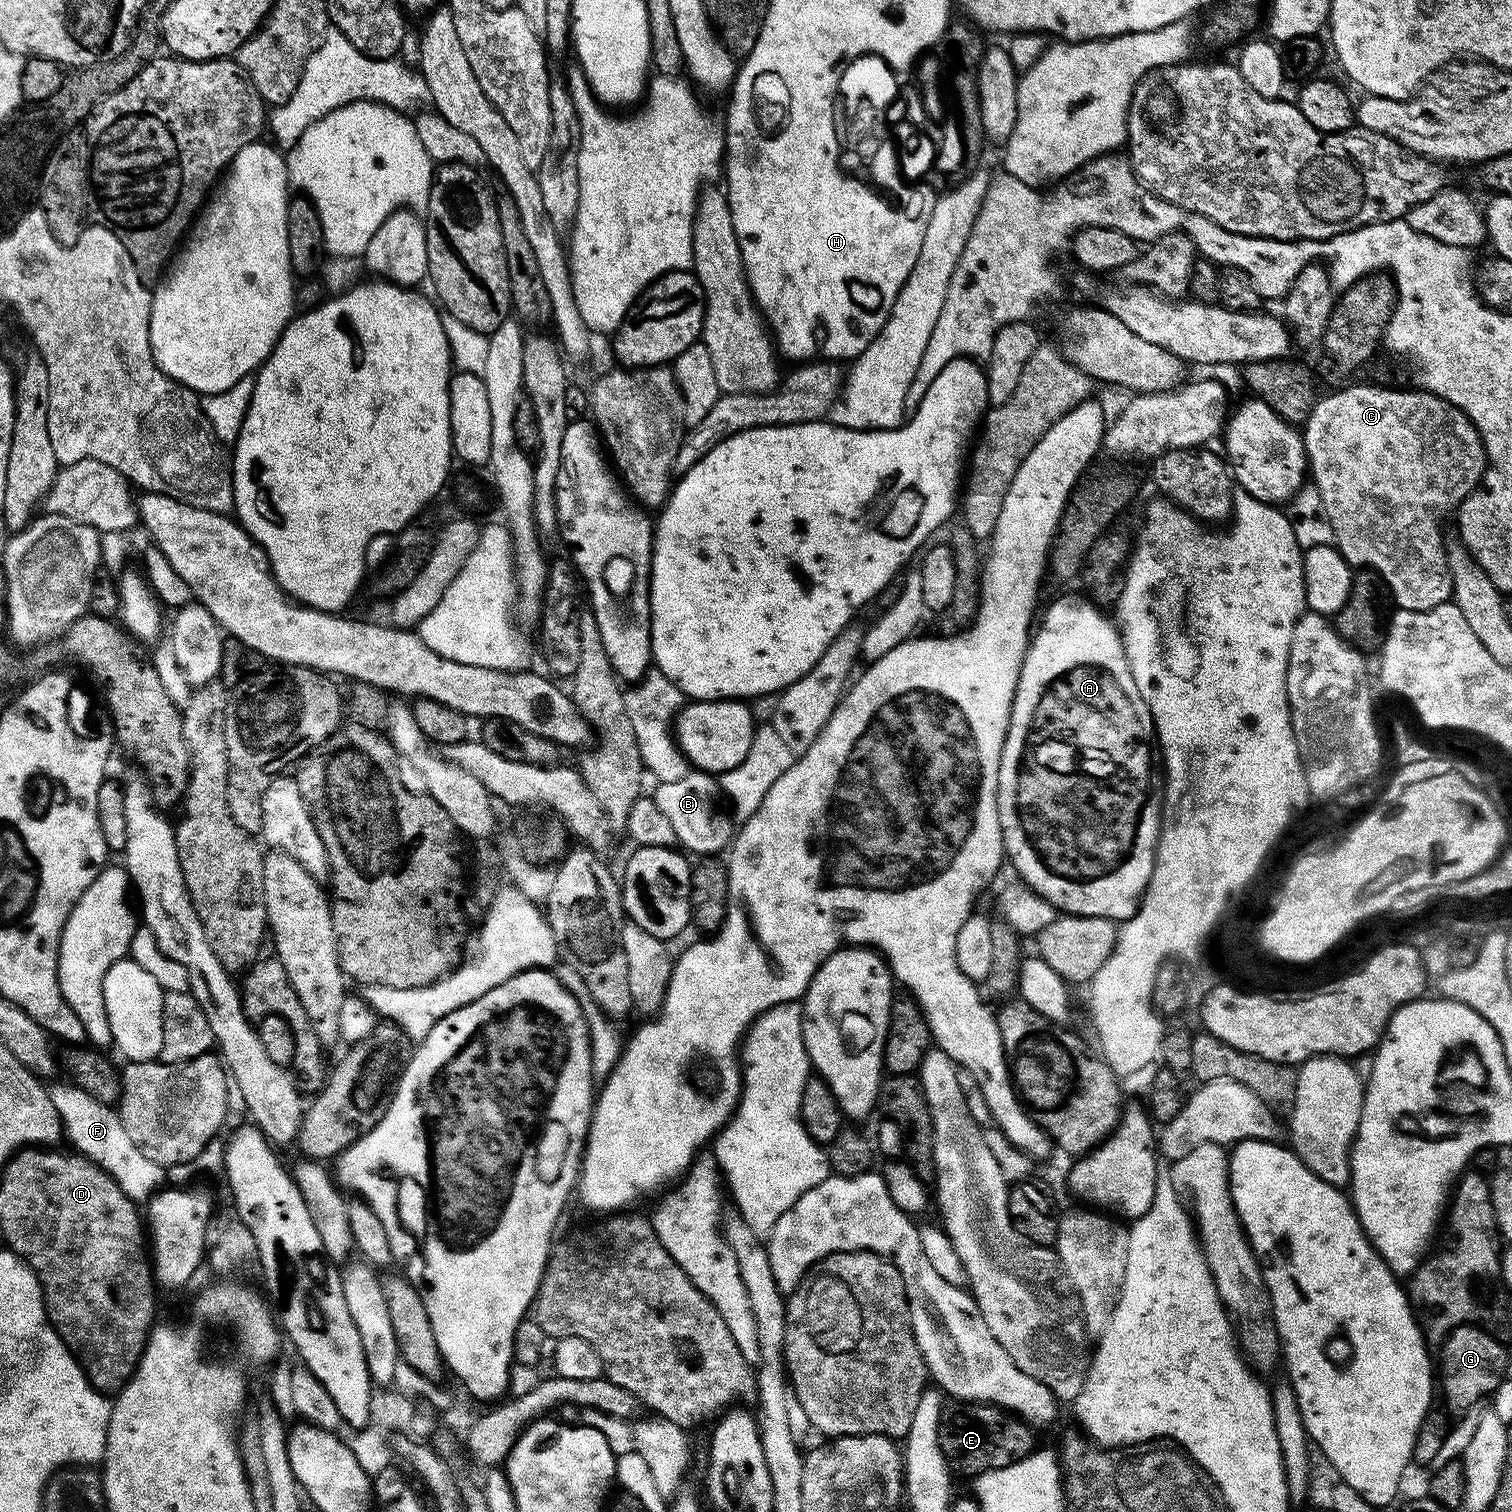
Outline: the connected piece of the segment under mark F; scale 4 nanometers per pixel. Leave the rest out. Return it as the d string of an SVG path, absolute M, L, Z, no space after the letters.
M56 1084L49 1087L49 1096L54 1104L55 1112L59 1114L61 1131L68 1136L73 1149L79 1155L92 1160L106 1174L118 1182L120 1189L134 1201L147 1202L161 1191L166 1184L165 1165L153 1162L134 1146L130 1134L126 1134L119 1113L111 1106L90 1098L75 1084Z

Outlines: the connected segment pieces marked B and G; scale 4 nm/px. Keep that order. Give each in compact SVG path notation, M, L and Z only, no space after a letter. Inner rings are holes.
M689 770L685 776L678 778L678 782L657 783L655 787L654 799L658 810L662 810L670 826L674 826L676 844L681 849L689 853L697 852L695 855L700 858L712 858L731 845L734 820L731 815L723 816L720 813L722 791L717 777L711 771Z
M1475 1324L1455 1328L1444 1340L1444 1345L1438 1350L1438 1388L1444 1391L1443 1403L1449 1413L1463 1414L1477 1407L1483 1396L1484 1399L1491 1397L1506 1379L1507 1372L1504 1371L1508 1368L1508 1352L1496 1340L1499 1339L1493 1333L1485 1332Z

